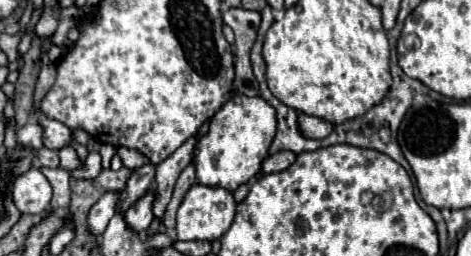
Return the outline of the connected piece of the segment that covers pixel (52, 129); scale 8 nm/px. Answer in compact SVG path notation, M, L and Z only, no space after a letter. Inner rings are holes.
M35 105L35 111L33 115L39 119L39 123L43 123L43 143L47 149L53 149L53 151L59 151L67 145L73 143L73 135L71 135L71 129L59 121L53 121L53 119L47 119L39 107Z

